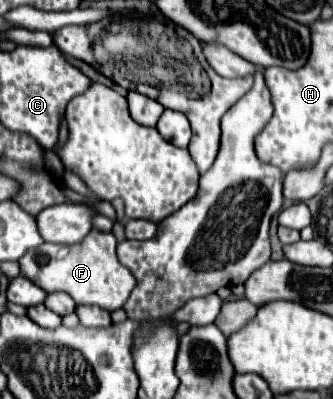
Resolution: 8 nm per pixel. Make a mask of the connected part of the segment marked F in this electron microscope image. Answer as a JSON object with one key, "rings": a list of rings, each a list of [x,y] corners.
{"rings":[[[91,230],[83,244],[59,246],[59,244],[41,244],[35,250],[29,250],[21,260],[21,272],[45,292],[65,292],[77,304],[95,304],[109,312],[123,308],[131,290],[135,288],[135,276],[117,260],[115,254],[117,240],[111,232]]]}

